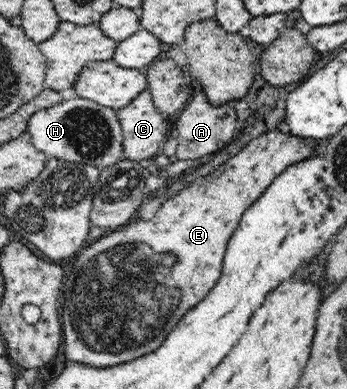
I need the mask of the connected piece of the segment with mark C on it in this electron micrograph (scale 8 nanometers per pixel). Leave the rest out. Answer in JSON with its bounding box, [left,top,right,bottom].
[117,89,170,161]

